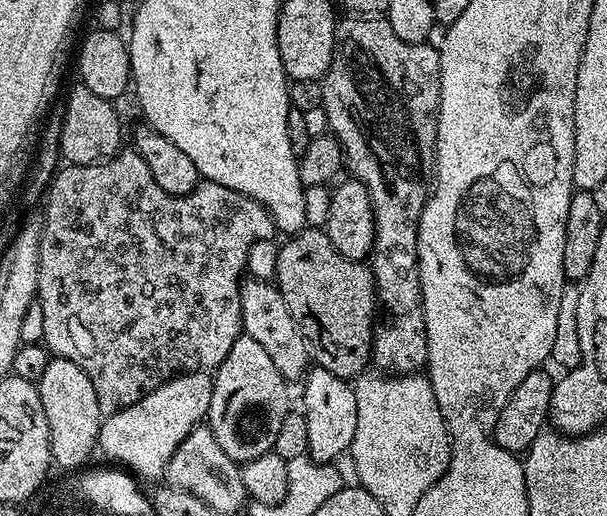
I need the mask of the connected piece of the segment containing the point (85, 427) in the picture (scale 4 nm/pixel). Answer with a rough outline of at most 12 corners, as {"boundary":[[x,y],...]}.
{"boundary":[[52,358],[38,385],[60,469],[96,455],[89,374]]}

